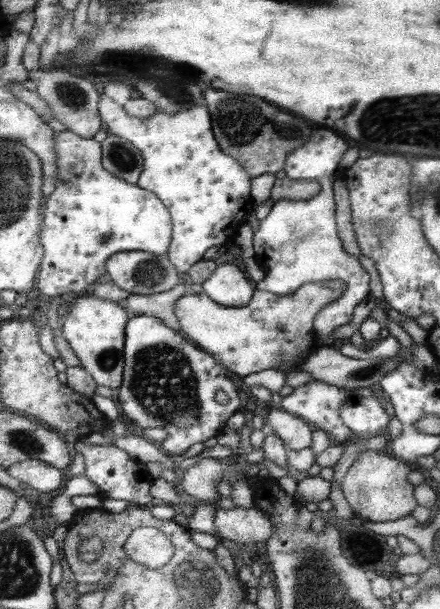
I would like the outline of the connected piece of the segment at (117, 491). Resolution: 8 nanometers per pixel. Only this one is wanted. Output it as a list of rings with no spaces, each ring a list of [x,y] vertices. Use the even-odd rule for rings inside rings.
[[[80,439],[76,441],[76,451],[86,459],[86,473],[84,475],[102,489],[102,497],[124,499],[124,501],[138,505],[138,507],[150,507],[150,501],[154,501],[152,485],[156,479],[150,475],[148,465],[138,463],[136,459],[132,459],[132,455],[128,451],[122,451],[118,447],[90,445]]]

